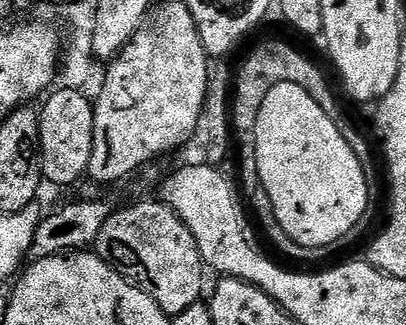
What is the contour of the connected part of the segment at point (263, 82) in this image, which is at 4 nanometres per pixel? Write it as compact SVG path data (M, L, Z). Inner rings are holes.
M268 41L268 42L265 43L265 45L258 46L257 49L254 50L253 53L250 54L249 57L245 59L244 66L241 67L240 74L237 75L236 81L235 81L235 77L234 77L234 92L231 94L231 97L230 97L230 129L231 129L231 132L234 134L235 144L236 144L236 141L237 141L238 144L240 144L240 181L241 182L239 181L239 184L242 186L243 196L246 198L246 201L247 201L247 197L246 196L248 196L248 201L249 201L250 204L252 204L252 209L253 209L253 210L251 209L251 212L254 214L254 217L255 217L255 213L254 212L256 212L256 217L257 218L255 217L255 220L258 222L259 228L261 230L263 230L263 232L264 232L264 229L265 229L266 232L268 232L269 239L272 240L273 243L276 244L277 247L280 248L281 251L284 252L286 256L293 257L293 259L296 260L296 261L324 261L324 260L327 259L328 255L330 255L328 249L323 249L322 247L302 247L298 243L294 243L290 239L290 235L286 235L286 231L282 231L282 227L278 223L278 219L276 218L276 216L274 215L274 211L272 210L272 204L270 203L270 199L266 195L266 187L262 187L262 179L258 175L258 167L256 166L256 164L254 164L254 146L256 144L256 128L258 127L258 111L262 111L262 102L264 100L266 100L266 95L270 95L270 87L278 87L278 83L294 83L295 85L302 86L303 89L306 89L308 91L308 93L310 94L310 96L313 97L314 100L316 100L316 102L318 103L318 107L322 107L323 109L328 110L328 114L330 116L332 116L332 118L334 119L334 123L338 127L338 131L342 131L342 139L346 139L346 143L350 143L350 151L354 151L354 155L358 155L358 163L362 163L363 165L365 165L365 167L371 166L372 149L371 149L370 146L368 146L367 139L364 138L362 134L360 134L359 127L356 126L355 123L352 122L350 118L348 118L347 111L344 110L344 109L340 109L340 101L339 101L338 98L335 97L334 94L332 94L332 89L331 89L330 86L328 86L328 81L327 81L326 78L324 78L323 71L320 70L319 67L316 66L315 63L312 62L311 59L308 58L306 54L299 53L299 51L296 50L295 47L292 46L292 45L284 45L280 41Z

